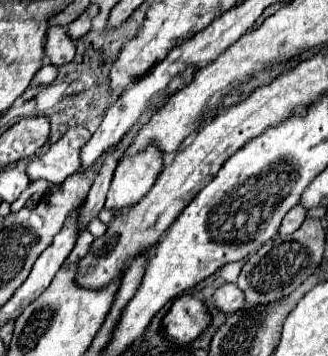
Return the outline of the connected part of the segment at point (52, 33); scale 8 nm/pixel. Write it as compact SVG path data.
M51 26L47 30L47 44L45 44L45 56L55 66L69 64L75 58L75 42L67 34L63 26Z

